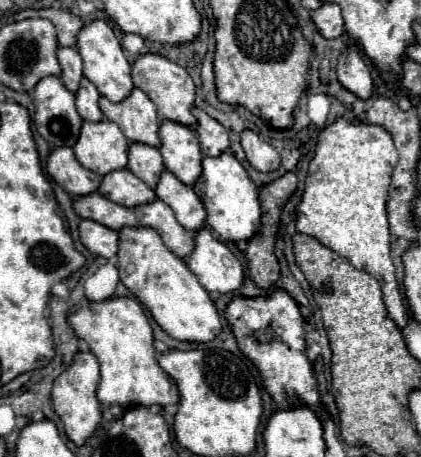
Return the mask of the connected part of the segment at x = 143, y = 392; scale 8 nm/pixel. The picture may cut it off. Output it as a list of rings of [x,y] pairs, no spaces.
[[[114,296],[102,302],[90,302],[70,312],[70,328],[74,328],[78,338],[88,342],[92,354],[98,358],[100,382],[96,394],[104,406],[114,402],[122,406],[164,406],[178,402],[174,380],[170,382],[168,374],[158,366],[152,346],[154,334],[138,300]]]

